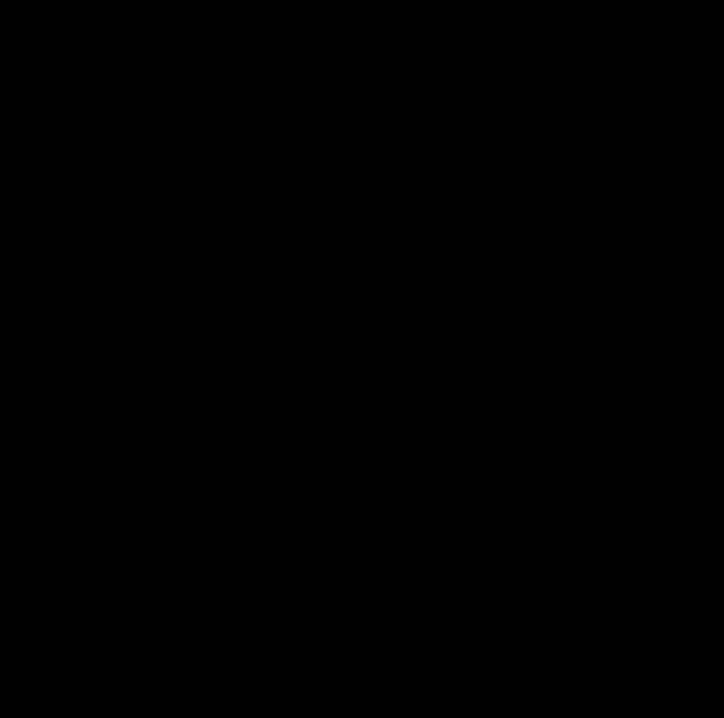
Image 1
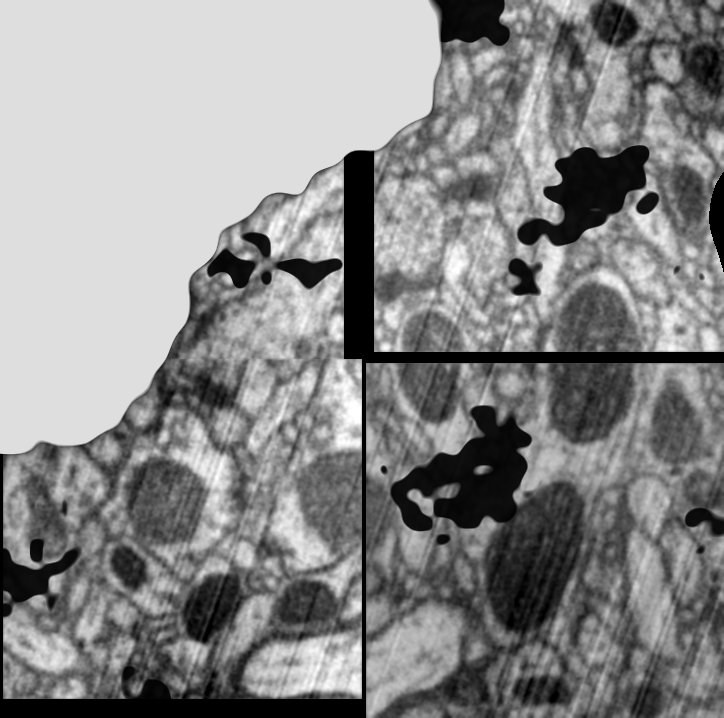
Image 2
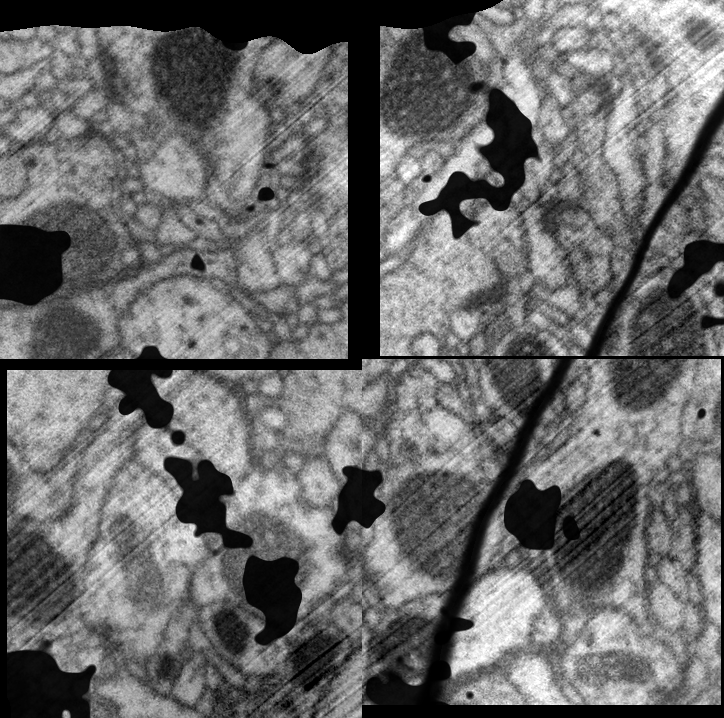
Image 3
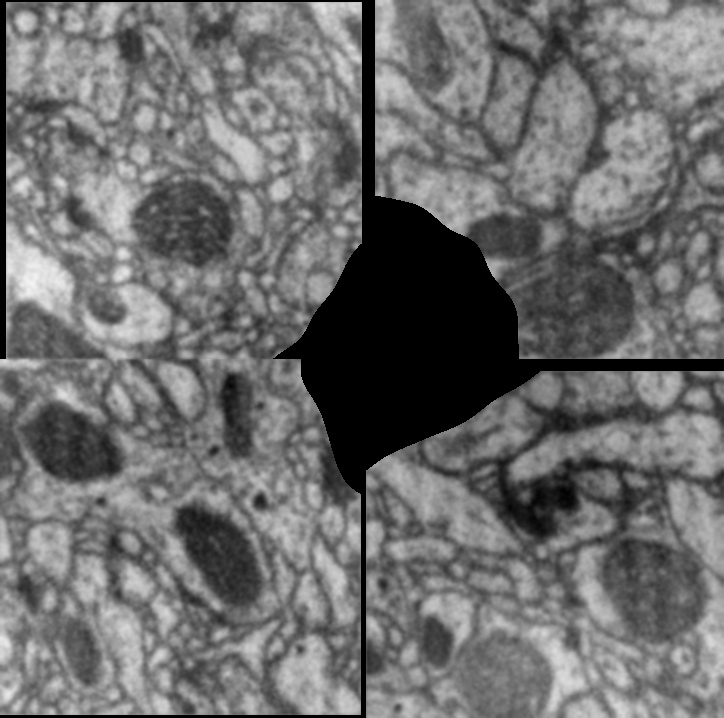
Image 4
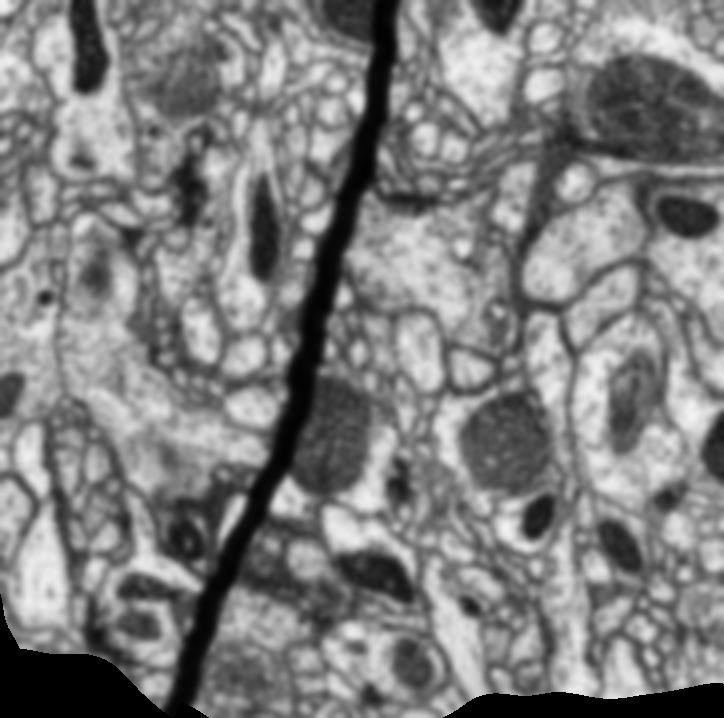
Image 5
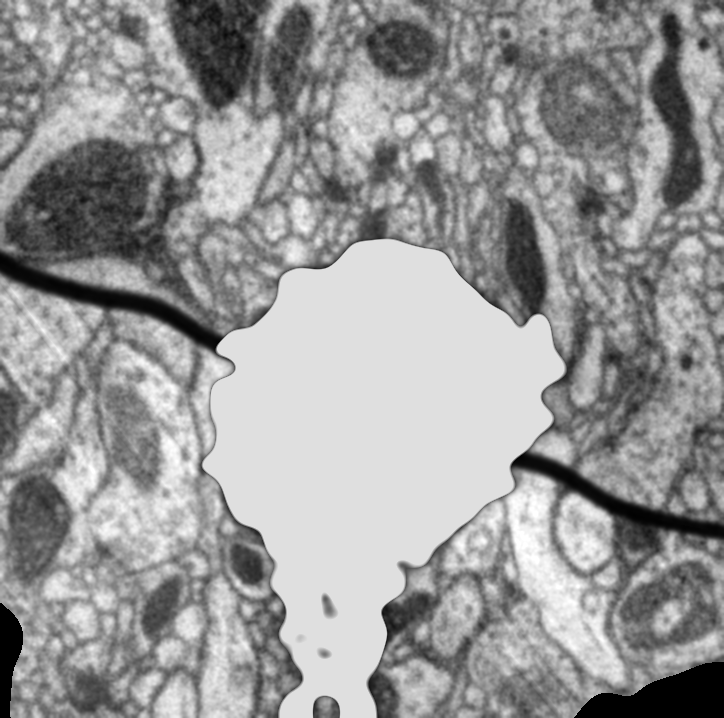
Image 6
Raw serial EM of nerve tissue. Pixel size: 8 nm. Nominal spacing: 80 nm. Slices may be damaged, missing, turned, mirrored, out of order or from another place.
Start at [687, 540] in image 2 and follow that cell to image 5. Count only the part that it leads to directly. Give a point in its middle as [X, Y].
[13, 506]

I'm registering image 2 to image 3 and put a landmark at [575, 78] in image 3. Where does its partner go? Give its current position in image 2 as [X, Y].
[490, 62]

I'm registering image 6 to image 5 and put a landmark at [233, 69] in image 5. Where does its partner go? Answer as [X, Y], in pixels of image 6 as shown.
[531, 104]

